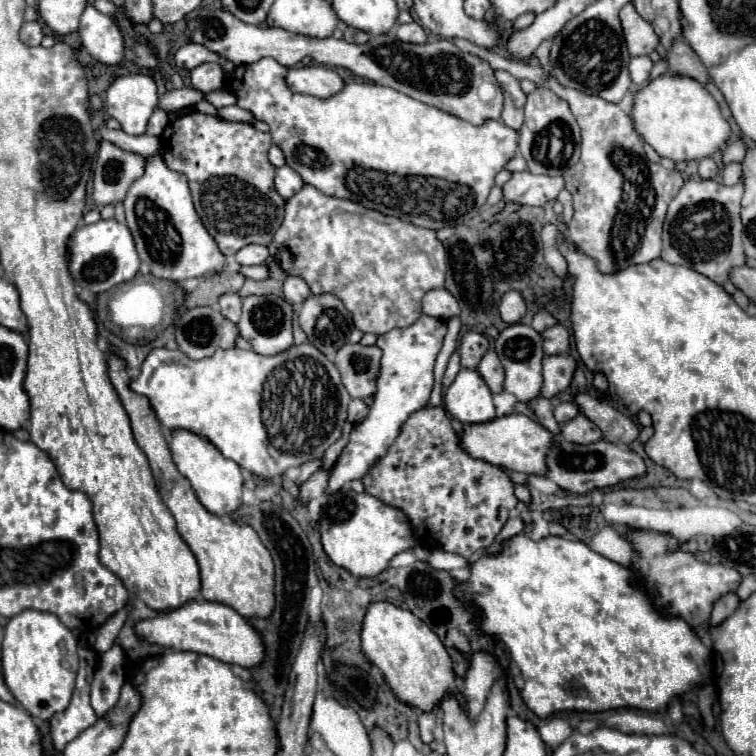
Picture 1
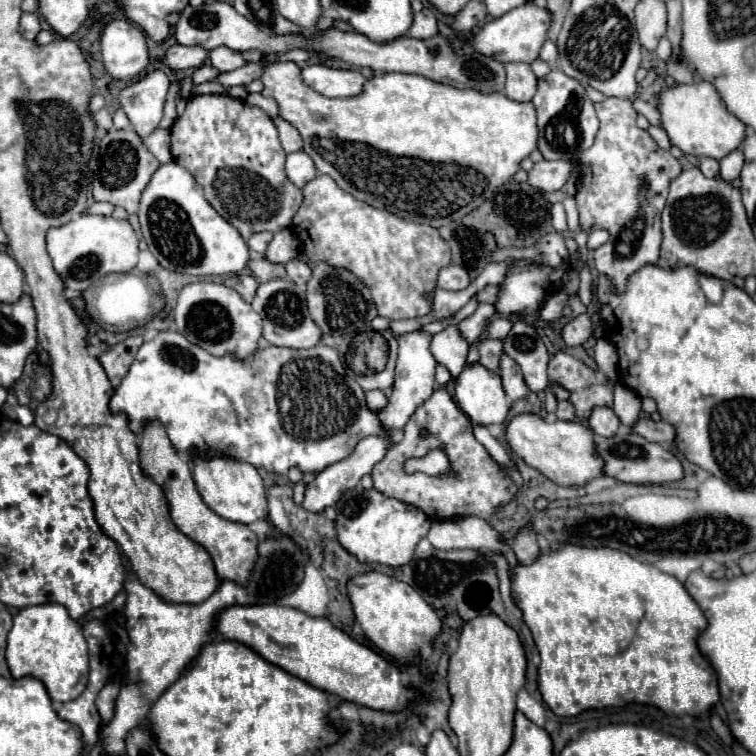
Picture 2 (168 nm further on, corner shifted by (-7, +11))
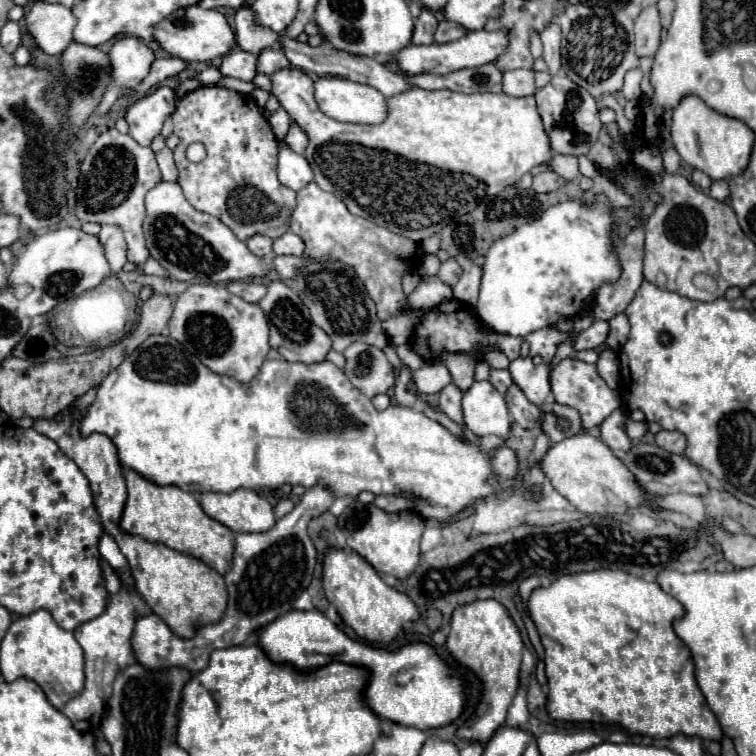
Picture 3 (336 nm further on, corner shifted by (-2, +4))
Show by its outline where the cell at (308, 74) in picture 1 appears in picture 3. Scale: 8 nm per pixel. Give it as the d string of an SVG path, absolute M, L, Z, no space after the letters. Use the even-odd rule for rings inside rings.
M322 76L314 82L316 86L316 102L320 106L320 110L338 120L338 122L354 122L354 124L380 124L386 120L388 116L388 100L382 92L378 92L372 86L364 86L364 84L356 84L352 80L346 78L338 78L338 76Z

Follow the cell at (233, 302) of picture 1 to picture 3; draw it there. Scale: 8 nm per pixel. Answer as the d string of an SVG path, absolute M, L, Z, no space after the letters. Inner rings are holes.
M228 282L226 288L244 298L246 302L258 302L264 294L266 294L266 286L264 284L256 284L256 282Z

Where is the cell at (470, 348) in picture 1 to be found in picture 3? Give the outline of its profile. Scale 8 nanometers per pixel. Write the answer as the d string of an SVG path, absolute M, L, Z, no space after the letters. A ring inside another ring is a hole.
M492 370L490 372L490 382L492 386L500 392L500 394L506 394L508 388L512 386L512 376L508 370Z

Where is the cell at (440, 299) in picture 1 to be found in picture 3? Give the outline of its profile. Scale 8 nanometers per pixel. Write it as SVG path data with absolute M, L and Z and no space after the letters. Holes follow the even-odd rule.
M448 258L448 260L442 264L442 268L440 268L440 272L438 272L438 278L440 278L442 282L446 282L448 286L454 286L454 284L458 282L460 274L462 274L460 264L458 264L454 258Z

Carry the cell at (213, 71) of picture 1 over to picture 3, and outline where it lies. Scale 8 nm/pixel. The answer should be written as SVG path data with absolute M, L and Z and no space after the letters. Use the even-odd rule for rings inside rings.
M238 50L238 52L228 54L228 56L222 60L220 72L222 72L224 76L232 76L232 78L240 78L240 80L252 82L254 76L258 74L258 72L256 72L256 60L258 60L258 54Z

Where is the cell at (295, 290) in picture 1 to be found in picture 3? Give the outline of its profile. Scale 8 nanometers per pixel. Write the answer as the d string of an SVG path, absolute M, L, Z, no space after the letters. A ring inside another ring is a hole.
M276 256L274 258L274 268L282 280L294 278L302 266L304 266L304 262L298 256Z

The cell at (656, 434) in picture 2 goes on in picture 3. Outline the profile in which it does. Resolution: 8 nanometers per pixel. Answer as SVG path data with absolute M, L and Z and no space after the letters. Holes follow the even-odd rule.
M662 430L656 434L656 444L660 448L664 448L666 452L672 452L672 454L682 454L684 448L686 448L686 436L682 432L668 432L668 430Z

